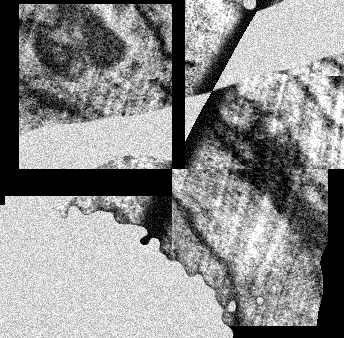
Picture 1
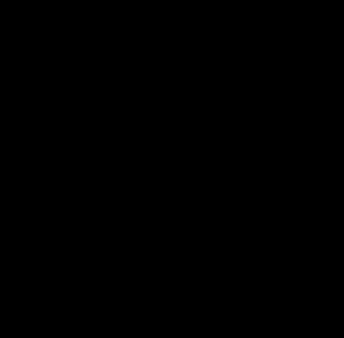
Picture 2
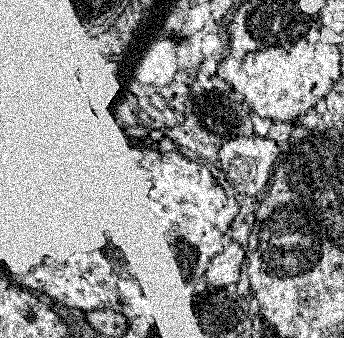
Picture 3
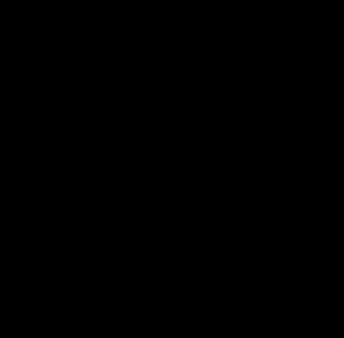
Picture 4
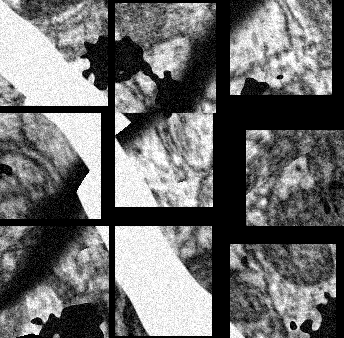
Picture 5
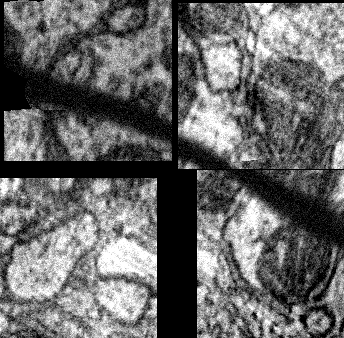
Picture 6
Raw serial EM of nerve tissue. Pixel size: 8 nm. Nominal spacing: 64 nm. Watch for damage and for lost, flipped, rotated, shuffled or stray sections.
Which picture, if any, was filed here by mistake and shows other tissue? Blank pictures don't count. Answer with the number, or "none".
1

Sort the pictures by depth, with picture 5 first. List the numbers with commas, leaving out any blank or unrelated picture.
5, 3, 6

